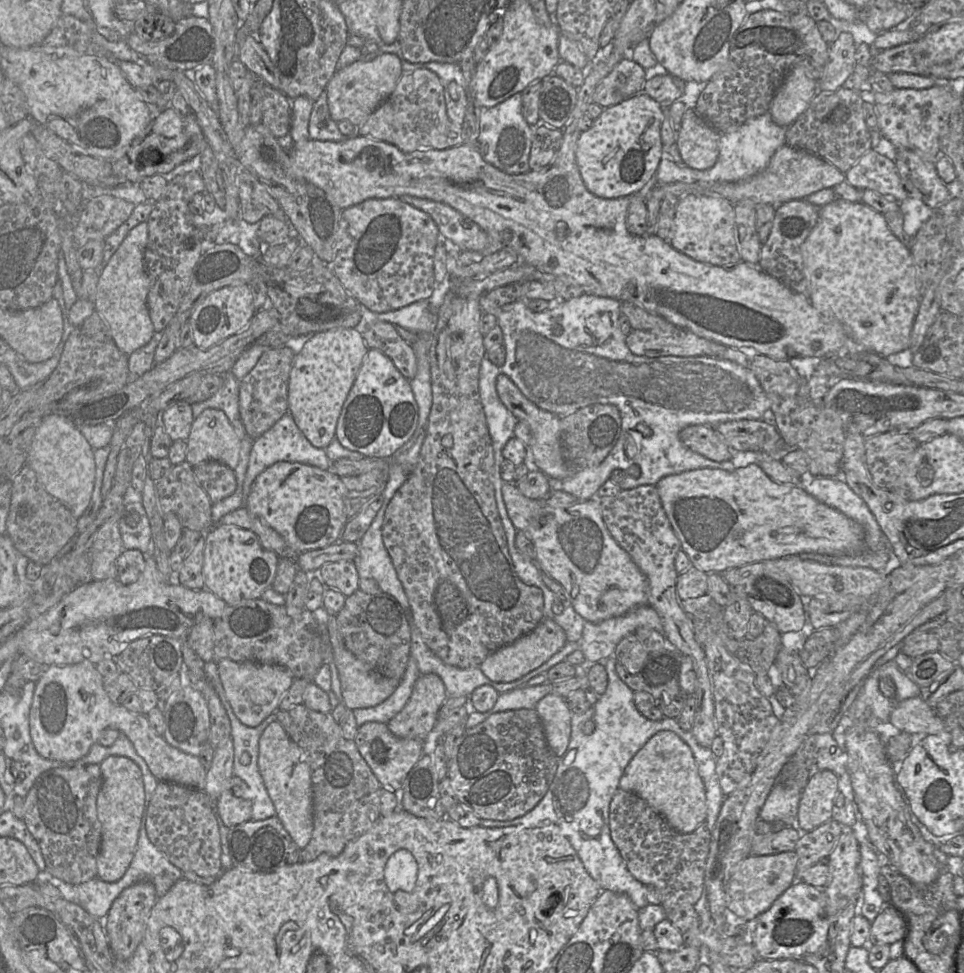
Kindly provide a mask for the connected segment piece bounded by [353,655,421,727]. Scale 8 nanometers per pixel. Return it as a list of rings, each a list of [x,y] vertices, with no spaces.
[[[410,655],[404,677],[396,690],[386,700],[373,707],[353,710],[358,727],[366,722],[387,724],[405,706],[420,675],[416,660]]]

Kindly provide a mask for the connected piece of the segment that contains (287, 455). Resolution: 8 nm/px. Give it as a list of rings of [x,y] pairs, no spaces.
[[[286,412],[269,430],[253,441],[243,484],[245,498],[247,498],[257,476],[279,461],[303,463],[322,470],[328,470],[330,467],[330,461],[325,449],[313,446],[296,425],[292,415]]]

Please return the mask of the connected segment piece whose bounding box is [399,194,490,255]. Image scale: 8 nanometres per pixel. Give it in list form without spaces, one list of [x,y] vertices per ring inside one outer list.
[[[402,195],[401,201],[420,209],[431,216],[441,238],[451,242],[460,250],[490,254],[490,236],[476,223],[469,220],[453,207],[434,200]]]

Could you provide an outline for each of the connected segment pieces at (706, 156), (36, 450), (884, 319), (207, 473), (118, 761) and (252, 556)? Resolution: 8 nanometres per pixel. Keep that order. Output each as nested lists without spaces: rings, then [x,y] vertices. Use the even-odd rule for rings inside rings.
[[[688,108],[676,135],[676,145],[684,164],[698,170],[713,167],[719,154],[720,134],[693,108]]]
[[[57,413],[45,415],[35,431],[27,463],[45,490],[65,505],[75,518],[84,514],[92,498],[96,466],[94,449],[76,425]]]
[[[835,199],[819,208],[818,220],[801,246],[810,304],[826,320],[840,323],[848,336],[882,357],[907,350],[923,296],[923,284],[908,247],[889,229],[884,215],[862,202]]]
[[[219,461],[198,463],[193,466],[193,474],[212,504],[232,495],[237,488],[235,471]]]
[[[109,756],[101,762],[102,787],[97,797],[97,816],[101,823],[101,846],[97,857],[97,877],[116,882],[126,872],[134,856],[145,791],[140,768],[124,756]]]
[[[216,525],[205,534],[202,575],[205,589],[227,605],[258,599],[271,587],[276,576],[279,556],[263,548],[256,534],[237,526]]]

